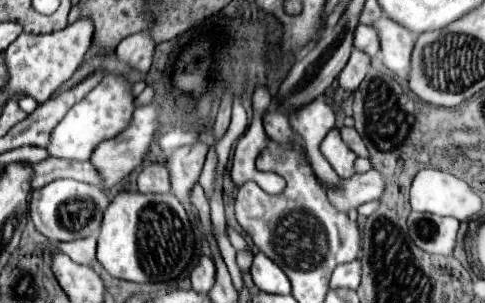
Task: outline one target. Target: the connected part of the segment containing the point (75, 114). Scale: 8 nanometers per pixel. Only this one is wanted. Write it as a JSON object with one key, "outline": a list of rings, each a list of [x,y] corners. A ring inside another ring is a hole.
{"outline":[[[105,76],[99,86],[95,86],[81,102],[77,102],[65,118],[55,126],[51,132],[51,142],[47,146],[49,156],[53,158],[67,158],[67,160],[89,160],[91,150],[103,140],[113,138],[113,134],[119,134],[131,122],[133,114],[133,96],[131,86],[115,76]]]}

